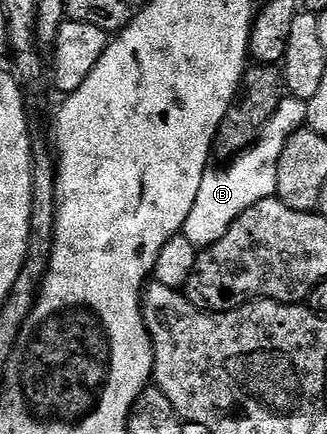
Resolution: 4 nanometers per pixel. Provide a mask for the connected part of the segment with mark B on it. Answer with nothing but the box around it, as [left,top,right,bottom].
[180,96,307,250]

